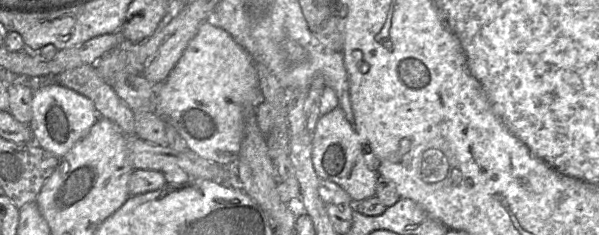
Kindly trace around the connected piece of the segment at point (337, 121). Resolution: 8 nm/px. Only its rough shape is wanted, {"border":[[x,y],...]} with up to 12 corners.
{"border":[[340,106],[313,131],[318,177],[353,205],[375,196],[378,160]]}

